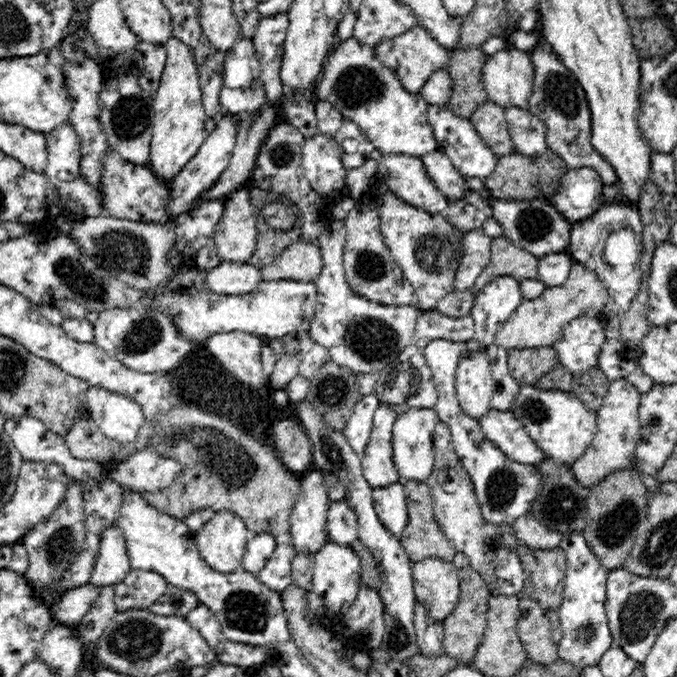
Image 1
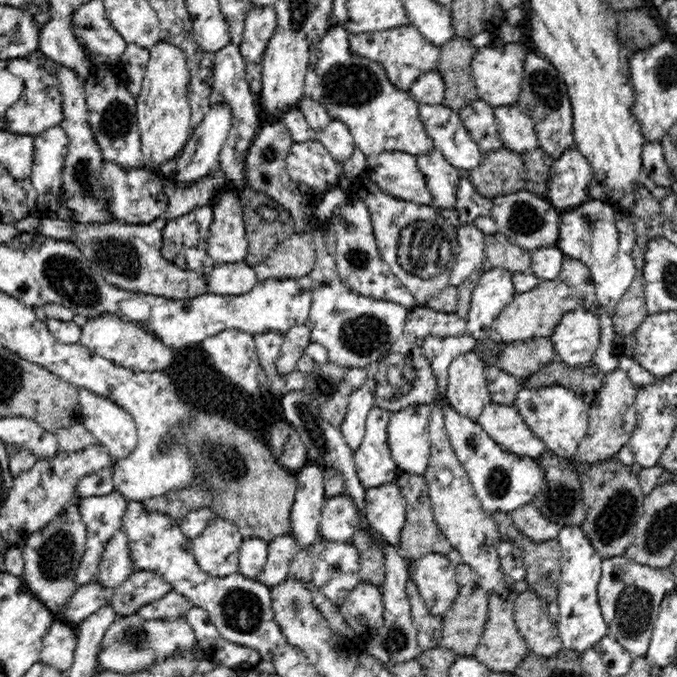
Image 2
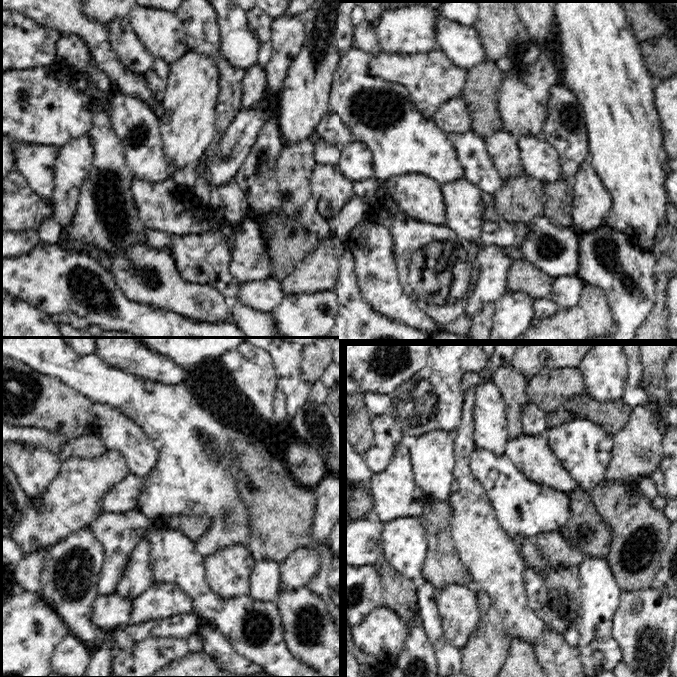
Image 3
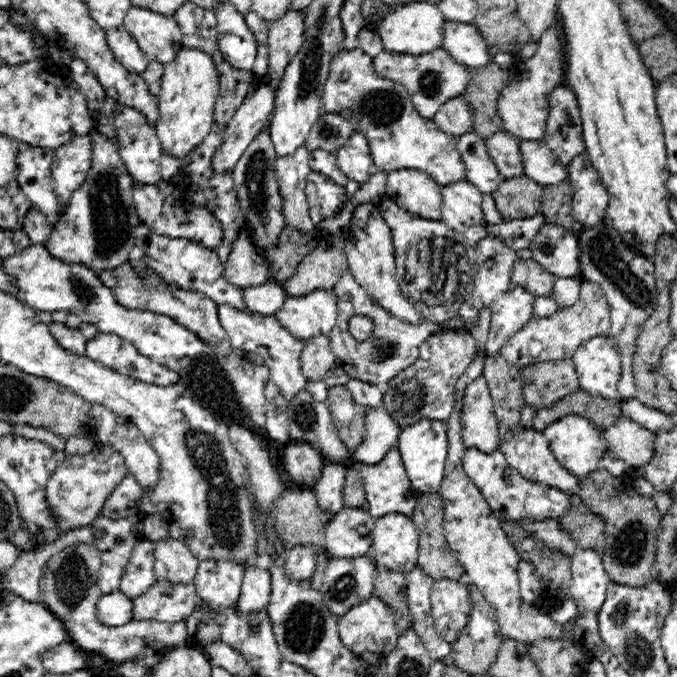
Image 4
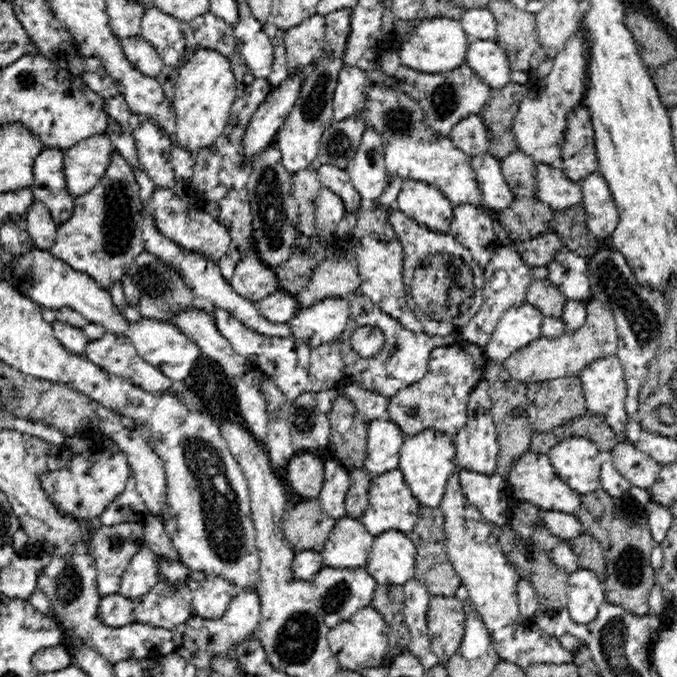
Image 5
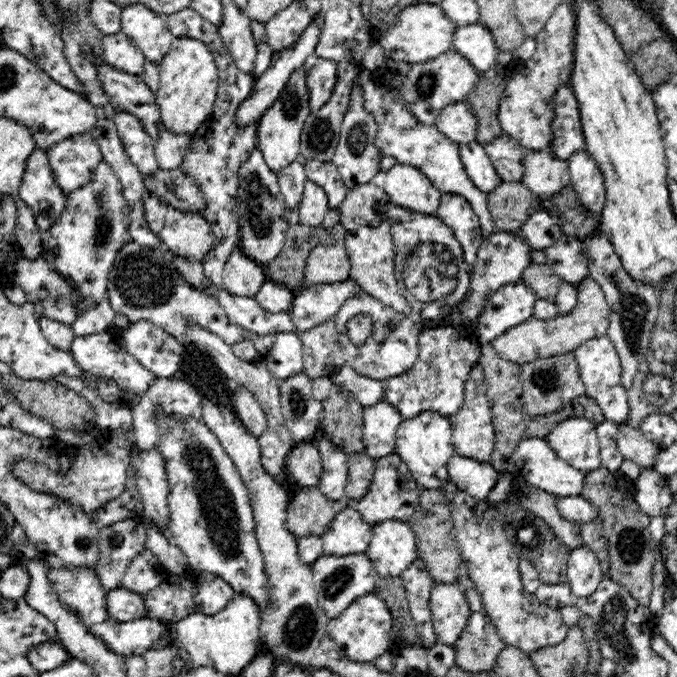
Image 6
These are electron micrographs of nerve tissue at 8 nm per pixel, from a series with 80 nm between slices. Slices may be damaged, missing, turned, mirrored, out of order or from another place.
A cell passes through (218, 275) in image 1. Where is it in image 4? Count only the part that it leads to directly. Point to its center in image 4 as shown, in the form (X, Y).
(266, 300)

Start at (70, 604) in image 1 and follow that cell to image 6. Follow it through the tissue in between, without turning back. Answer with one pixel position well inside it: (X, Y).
(123, 605)

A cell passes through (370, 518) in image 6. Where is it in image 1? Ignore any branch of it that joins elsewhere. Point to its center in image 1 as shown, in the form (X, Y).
(378, 469)

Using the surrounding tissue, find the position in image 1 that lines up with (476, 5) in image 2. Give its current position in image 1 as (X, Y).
(490, 11)

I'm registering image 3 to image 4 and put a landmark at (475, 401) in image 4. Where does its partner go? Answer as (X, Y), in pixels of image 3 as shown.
(483, 408)

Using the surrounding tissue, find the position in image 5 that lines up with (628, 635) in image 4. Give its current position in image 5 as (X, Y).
(624, 657)

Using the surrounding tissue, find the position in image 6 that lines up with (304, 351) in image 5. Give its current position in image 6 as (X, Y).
(297, 341)

